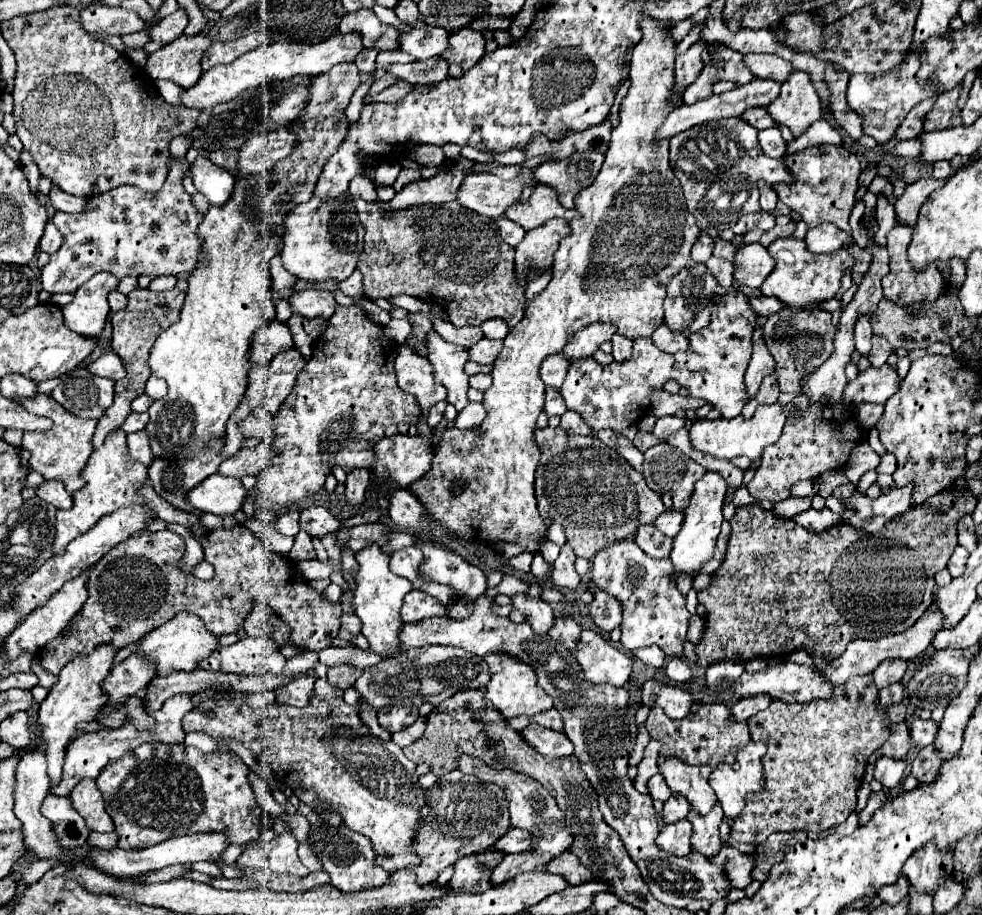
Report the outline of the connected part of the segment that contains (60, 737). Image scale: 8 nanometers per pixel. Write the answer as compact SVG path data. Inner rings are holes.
M104 644L98 650L94 650L92 654L78 656L72 662L68 662L62 668L62 672L58 674L58 682L50 688L46 700L40 704L38 726L40 726L40 738L42 738L44 746L36 746L36 750L42 750L46 754L50 786L58 784L58 780L62 776L66 748L76 736L76 730L78 730L76 726L82 722L96 720L96 714L106 704L106 696L100 690L100 682L108 676L114 654L116 654L116 650L110 644Z

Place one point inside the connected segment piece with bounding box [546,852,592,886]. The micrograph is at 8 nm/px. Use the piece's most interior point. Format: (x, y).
(567, 864)

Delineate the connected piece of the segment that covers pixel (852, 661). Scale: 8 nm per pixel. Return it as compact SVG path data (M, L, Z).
M928 608L928 612L914 624L914 628L908 628L908 630L902 632L902 634L894 634L894 636L888 634L888 636L884 636L884 638L878 638L878 640L862 640L862 638L852 640L840 658L830 660L830 668L824 672L824 676L826 676L834 686L838 686L838 684L848 682L852 676L872 674L874 668L876 668L882 660L886 660L886 658L890 658L890 660L892 660L892 658L910 660L910 658L914 658L914 656L920 656L920 654L930 646L934 634L936 634L940 628L942 628L942 616L938 616L938 612L930 612L930 608Z

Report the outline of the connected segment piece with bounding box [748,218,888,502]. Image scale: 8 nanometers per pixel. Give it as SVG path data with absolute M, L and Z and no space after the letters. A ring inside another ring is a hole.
M864 218L860 222L860 226L862 226L862 230L866 230L866 234L870 238L868 246L866 246L868 250L872 250L870 270L862 278L862 282L858 286L858 292L854 294L852 302L842 310L840 324L838 324L838 330L836 330L836 336L834 336L832 356L802 382L802 392L800 394L808 396L810 406L806 410L802 410L802 414L798 414L798 408L794 404L784 406L784 412L786 412L788 420L784 424L782 436L772 446L764 448L762 458L760 458L760 466L758 466L754 478L748 484L750 496L758 502L762 502L762 500L782 502L782 500L790 498L790 490L796 482L816 478L816 476L820 476L824 472L830 472L830 470L842 470L846 466L854 446L866 440L864 430L858 428L858 420L854 420L854 412L848 410L844 406L844 400L842 400L844 388L848 384L844 368L850 362L852 352L856 350L854 348L854 324L858 322L858 316L872 314L874 308L878 306L878 302L884 298L880 282L888 274L888 250L874 242L874 236L872 236L874 220ZM822 398L826 398L826 402L820 404ZM782 476L790 476L790 478L782 480Z

